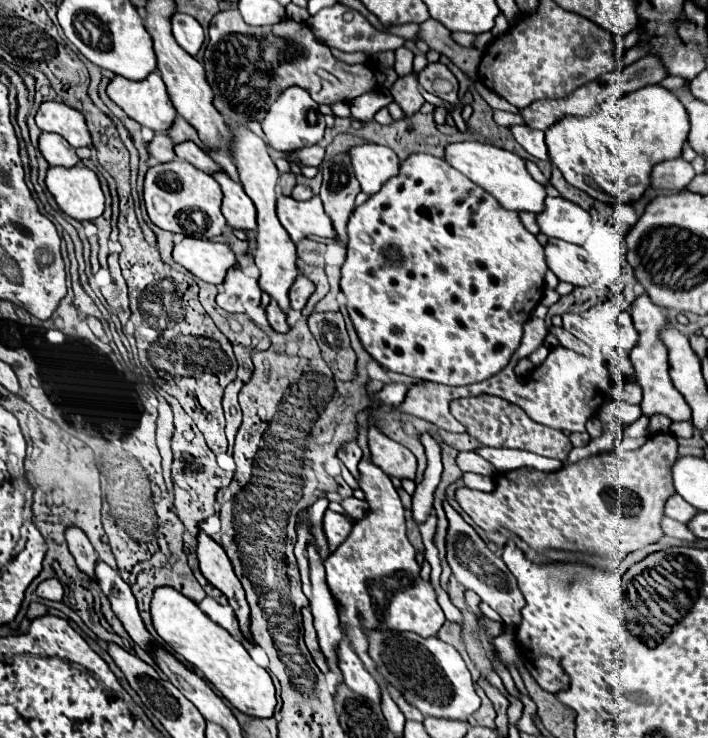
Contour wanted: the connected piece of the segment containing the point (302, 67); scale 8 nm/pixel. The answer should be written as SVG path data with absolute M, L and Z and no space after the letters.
M223 10L213 18L213 24L209 26L209 44L205 48L205 72L207 72L207 82L213 88L213 106L221 112L225 122L229 124L247 124L251 120L261 122L265 118L265 112L277 100L277 96L287 88L287 86L299 86L299 88L311 88L311 96L319 104L333 104L333 102L351 102L357 96L371 92L377 88L375 82L375 72L369 68L369 64L345 64L337 60L331 50L321 44L311 28L303 22L295 22L291 18L281 20L275 26L247 26L239 14L239 10Z

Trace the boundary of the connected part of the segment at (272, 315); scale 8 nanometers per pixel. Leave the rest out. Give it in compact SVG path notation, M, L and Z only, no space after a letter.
M275 300L269 302L269 306L265 308L267 310L267 318L269 318L269 324L275 332L287 332L289 330L289 324L287 324L287 314L279 308L279 304L275 304Z

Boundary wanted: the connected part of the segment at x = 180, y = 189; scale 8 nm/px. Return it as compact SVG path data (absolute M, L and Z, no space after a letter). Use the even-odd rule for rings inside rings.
M173 160L151 166L145 174L145 206L151 222L161 230L185 234L191 238L213 238L225 230L225 218L221 216L221 188L211 176L203 176L193 164L185 160Z

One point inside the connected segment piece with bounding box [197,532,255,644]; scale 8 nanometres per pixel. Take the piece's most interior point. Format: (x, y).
(215, 565)

